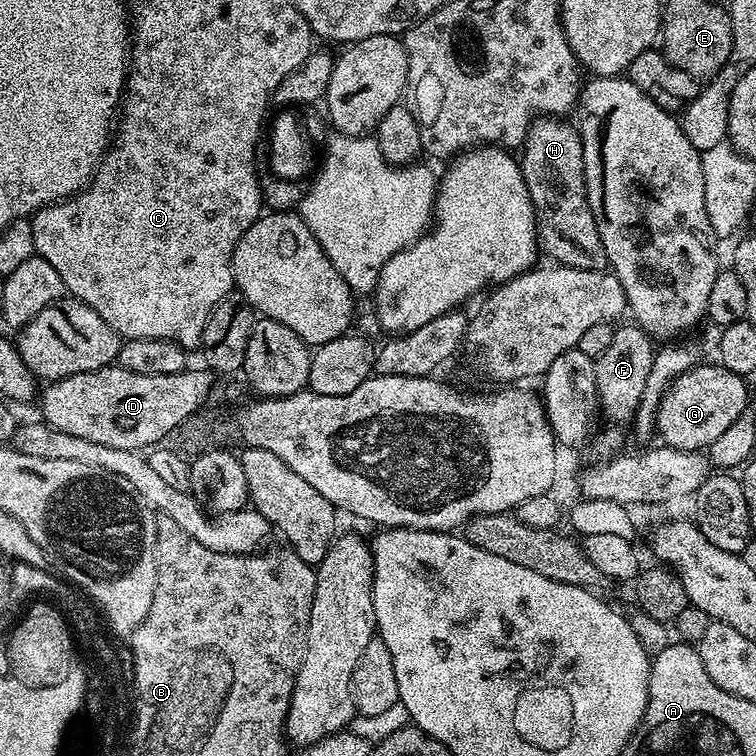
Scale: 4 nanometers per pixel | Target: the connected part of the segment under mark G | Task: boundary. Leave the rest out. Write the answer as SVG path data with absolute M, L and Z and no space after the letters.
M701 362L695 368L686 370L686 374L677 376L664 390L656 405L654 413L654 432L661 436L663 443L678 451L699 452L709 446L726 430L743 412L749 411L748 388L745 377L726 370L718 362Z

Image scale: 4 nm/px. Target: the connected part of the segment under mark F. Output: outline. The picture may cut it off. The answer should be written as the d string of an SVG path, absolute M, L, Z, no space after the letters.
M621 323L616 328L614 342L600 356L595 357L596 365L596 399L599 411L612 424L631 425L636 418L636 411L642 402L642 390L646 390L646 377L650 375L653 337L649 336L639 324Z

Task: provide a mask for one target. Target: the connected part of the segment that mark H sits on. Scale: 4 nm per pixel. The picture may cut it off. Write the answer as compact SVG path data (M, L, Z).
M538 116L532 121L532 125L528 127L528 136L525 138L522 151L524 151L524 157L519 157L518 163L520 169L524 172L524 181L528 187L528 193L530 194L530 202L532 203L532 209L536 215L536 234L538 237L539 247L549 256L549 261L555 262L557 265L566 268L581 268L582 270L598 270L599 272L605 271L608 268L608 259L606 258L606 246L602 246L602 238L598 234L598 226L596 225L596 219L594 214L590 210L588 205L588 195L586 194L586 174L584 173L584 147L580 141L580 130L575 123L567 124L567 119L558 116Z

